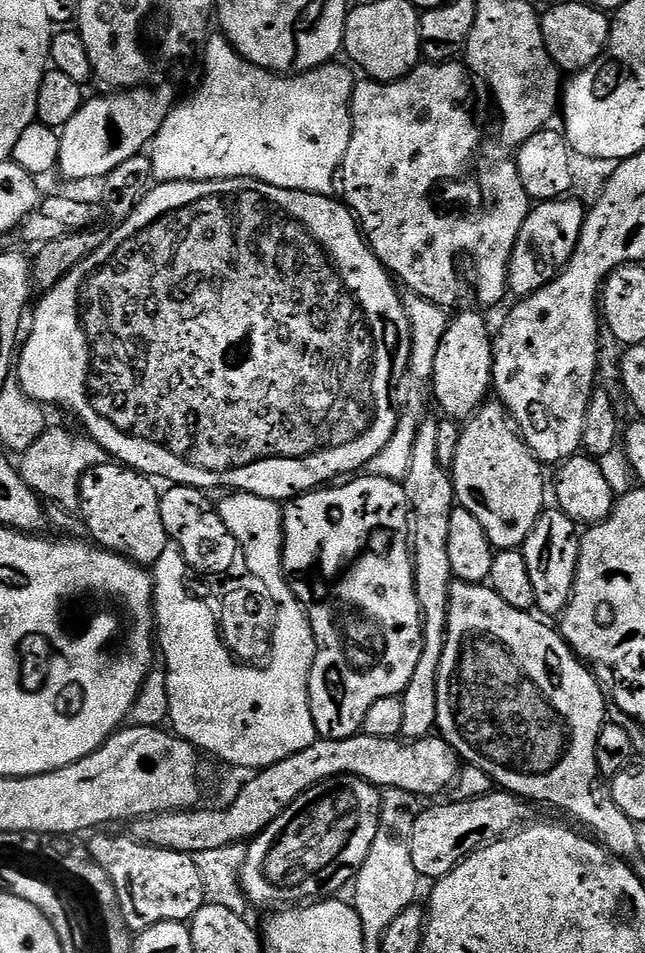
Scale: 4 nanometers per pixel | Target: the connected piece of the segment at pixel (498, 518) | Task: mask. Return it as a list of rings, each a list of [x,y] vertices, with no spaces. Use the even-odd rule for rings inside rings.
[[[485,402],[472,419],[463,425],[450,475],[456,491],[457,505],[470,510],[470,514],[474,514],[478,522],[482,522],[482,530],[486,530],[493,549],[516,550],[524,545],[541,512],[545,511],[543,471],[545,469],[536,455],[528,449],[527,442],[514,427],[504,405],[499,402]]]

